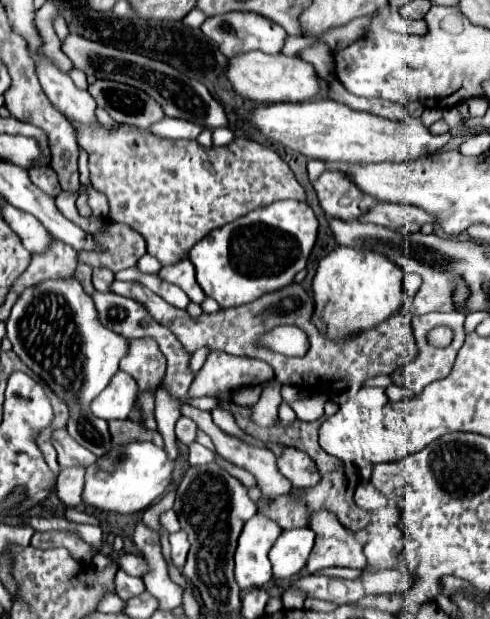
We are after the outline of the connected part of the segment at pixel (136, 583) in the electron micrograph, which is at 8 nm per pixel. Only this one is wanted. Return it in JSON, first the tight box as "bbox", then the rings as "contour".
{"bbox":[114,570,146,600],"contour":[[[117,570],[114,584],[116,584],[116,594],[118,594],[122,600],[128,600],[128,598],[132,598],[132,596],[138,596],[138,594],[142,594],[142,592],[146,590],[142,578],[128,576],[124,570]]]}

